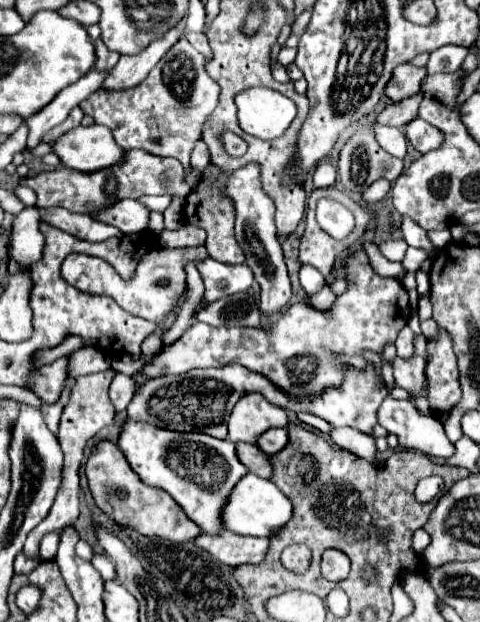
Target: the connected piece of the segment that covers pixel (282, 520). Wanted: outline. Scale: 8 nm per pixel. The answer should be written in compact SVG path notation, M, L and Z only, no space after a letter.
M247 473L245 477L241 477L241 481L237 481L221 509L221 521L225 529L253 537L267 537L271 531L283 527L289 521L289 517L291 501L269 479L261 479L253 473Z

